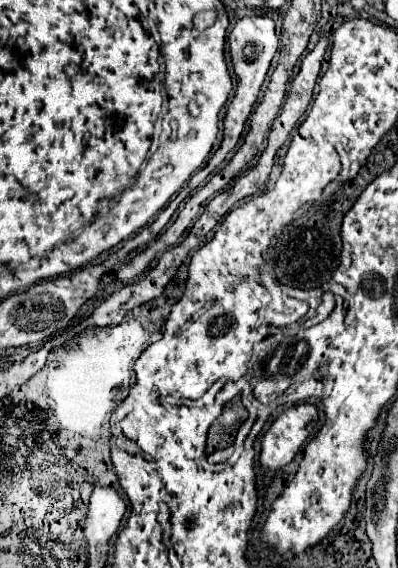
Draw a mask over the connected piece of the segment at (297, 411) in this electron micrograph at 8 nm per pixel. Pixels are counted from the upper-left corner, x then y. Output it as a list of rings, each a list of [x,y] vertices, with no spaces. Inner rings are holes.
[[[313,404],[289,406],[267,430],[261,444],[261,466],[279,470],[287,466],[311,434],[313,418],[319,416]]]

